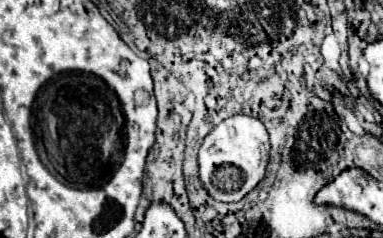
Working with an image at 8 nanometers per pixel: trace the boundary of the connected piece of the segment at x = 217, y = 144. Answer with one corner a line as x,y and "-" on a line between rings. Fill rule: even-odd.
247,114
225,118
207,134
207,138
201,144
199,178
215,200
237,202
265,178
269,148
269,132
261,124
261,120

